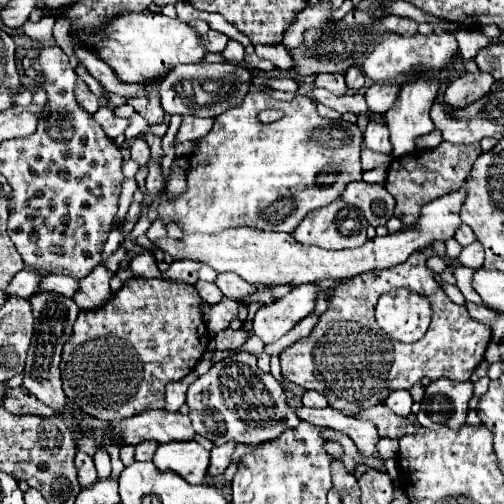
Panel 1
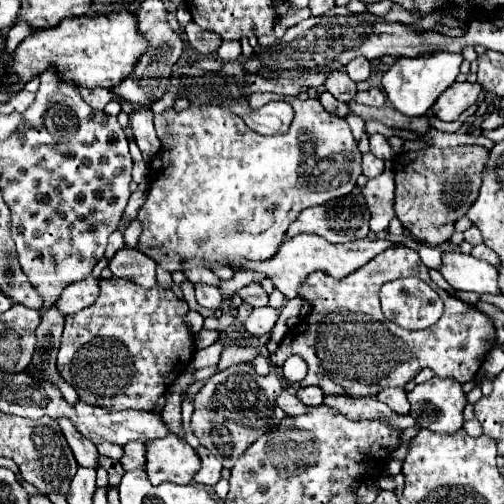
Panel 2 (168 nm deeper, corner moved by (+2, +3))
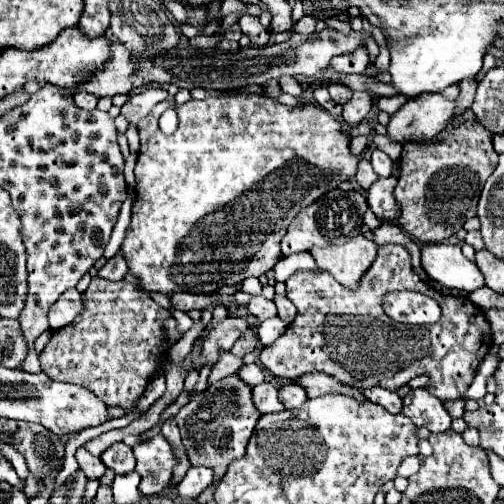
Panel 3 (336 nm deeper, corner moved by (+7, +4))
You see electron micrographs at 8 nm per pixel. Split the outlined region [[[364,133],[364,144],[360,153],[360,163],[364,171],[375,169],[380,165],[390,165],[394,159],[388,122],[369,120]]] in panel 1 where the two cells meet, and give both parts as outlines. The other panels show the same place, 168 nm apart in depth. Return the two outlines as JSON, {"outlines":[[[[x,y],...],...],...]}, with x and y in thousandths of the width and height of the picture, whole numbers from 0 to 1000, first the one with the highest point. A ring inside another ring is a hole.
{"outlines":[[[[732,238],[722,264],[722,290],[736,300],[778,306],[770,242],[758,238]]],[[[718,290],[714,304],[714,323],[722,339],[744,335],[754,327],[774,327],[782,308],[736,300],[728,290]]]]}

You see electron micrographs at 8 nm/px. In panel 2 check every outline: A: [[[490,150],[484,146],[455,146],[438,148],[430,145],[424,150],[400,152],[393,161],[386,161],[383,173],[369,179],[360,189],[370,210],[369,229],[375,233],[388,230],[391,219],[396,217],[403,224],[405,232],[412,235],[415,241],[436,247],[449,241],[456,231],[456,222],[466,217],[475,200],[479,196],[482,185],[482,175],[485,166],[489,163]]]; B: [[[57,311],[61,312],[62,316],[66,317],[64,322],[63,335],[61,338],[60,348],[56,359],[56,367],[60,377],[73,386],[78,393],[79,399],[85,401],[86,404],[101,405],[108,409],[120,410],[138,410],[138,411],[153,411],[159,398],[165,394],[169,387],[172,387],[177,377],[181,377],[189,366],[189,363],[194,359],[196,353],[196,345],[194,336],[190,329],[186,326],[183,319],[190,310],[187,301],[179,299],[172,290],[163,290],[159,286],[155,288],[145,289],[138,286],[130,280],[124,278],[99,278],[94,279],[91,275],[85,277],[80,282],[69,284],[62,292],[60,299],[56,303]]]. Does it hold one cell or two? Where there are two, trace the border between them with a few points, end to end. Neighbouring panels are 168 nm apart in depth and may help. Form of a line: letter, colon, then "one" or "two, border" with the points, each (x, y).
A: two, border (393, 161), (395, 185), (393, 208), (396, 216)
B: two, border (98, 280), (98, 295), (94, 302), (75, 314), (66, 317)

